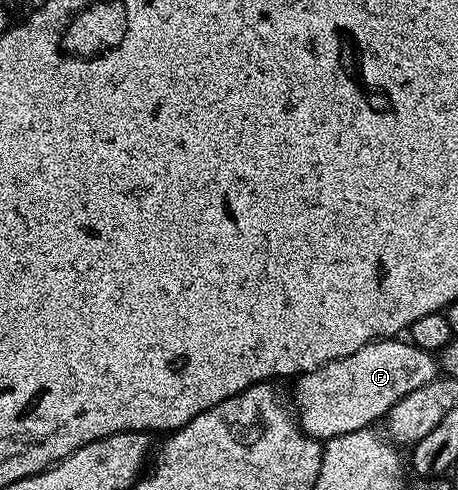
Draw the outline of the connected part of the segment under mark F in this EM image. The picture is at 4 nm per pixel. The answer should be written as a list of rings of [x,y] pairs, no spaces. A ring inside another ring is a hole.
[[[381,339],[371,341],[358,347],[358,351],[354,351],[354,355],[334,359],[314,371],[299,374],[294,381],[296,384],[296,409],[294,408],[294,413],[300,422],[301,429],[309,437],[314,437],[323,443],[330,440],[331,437],[375,426],[377,424],[375,421],[379,417],[380,420],[387,418],[394,403],[398,403],[406,395],[410,395],[410,391],[418,391],[418,387],[430,383],[437,375],[437,358],[426,352],[425,349],[416,348],[411,340]]]

